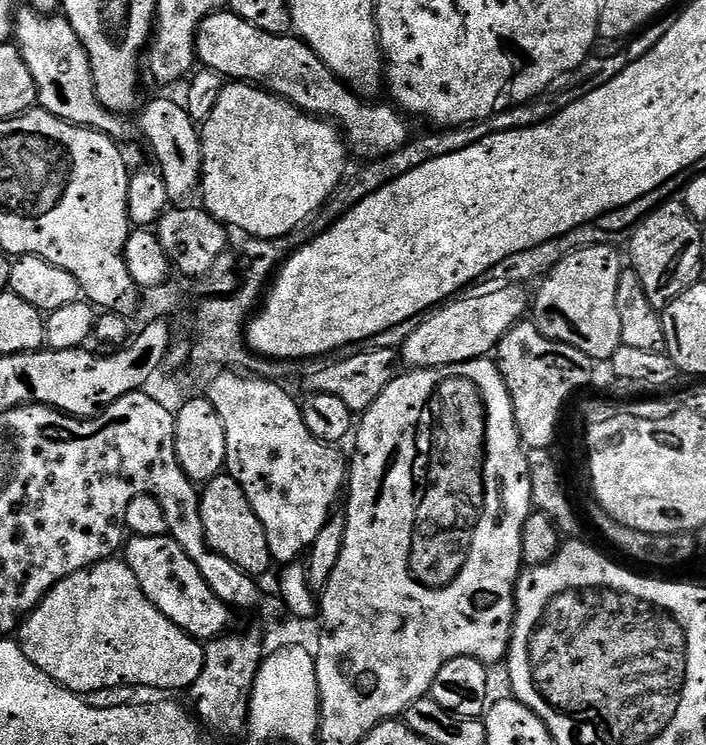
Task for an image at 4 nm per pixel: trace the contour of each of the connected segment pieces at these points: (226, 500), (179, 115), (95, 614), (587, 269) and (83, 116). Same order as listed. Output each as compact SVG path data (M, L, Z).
M221 474L203 485L200 492L200 513L202 514L202 530L206 530L206 542L234 566L247 572L253 578L273 567L270 546L266 542L266 530L262 530L262 522L258 522L258 514L254 514L254 506L246 498L242 486L232 476Z
M152 100L139 109L140 132L146 143L152 147L156 160L160 163L158 172L165 180L169 197L176 202L184 202L188 195L197 191L200 182L200 164L203 162L200 153L201 129L192 120L185 105L172 100Z
M109 558L100 563L70 574L44 595L44 600L25 617L18 629L18 643L22 654L42 670L50 674L54 682L72 692L105 690L107 687L146 686L160 694L183 693L202 674L205 645L186 634L142 590L134 570L123 559Z
M590 246L572 252L554 270L539 281L540 288L534 292L534 303L530 308L530 316L541 334L551 340L562 342L566 346L574 346L574 350L582 350L593 362L611 361L614 350L620 348L622 338L622 322L618 318L618 278L622 271L620 256L613 246Z
M30 6L21 7L15 13L14 40L34 78L39 107L80 128L93 128L95 132L104 132L111 140L124 142L128 136L128 124L124 121L127 119L98 102L96 91L92 89L90 58L67 19L34 11Z

